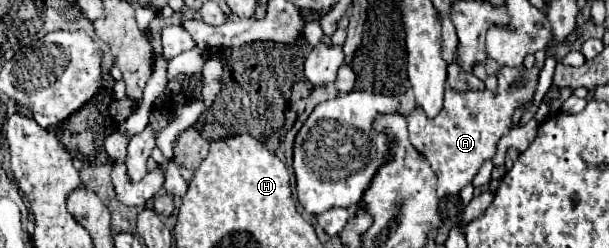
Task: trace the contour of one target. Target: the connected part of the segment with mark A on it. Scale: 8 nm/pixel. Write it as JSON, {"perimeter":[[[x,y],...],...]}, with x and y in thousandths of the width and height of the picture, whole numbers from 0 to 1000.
{"perimeter":[[[887,198],[877,214],[880,254],[874,278],[831,270],[831,262],[821,270],[814,367],[772,359],[762,375],[749,375],[732,343],[729,431],[713,480],[700,472],[690,431],[670,456],[673,577],[706,649],[719,722],[716,754],[722,794],[755,778],[755,762],[765,754],[775,730],[775,714],[785,698],[791,657],[814,625],[818,569],[841,520],[841,464],[847,431],[867,415],[880,375],[883,302],[893,262],[897,206],[900,198]]]}

